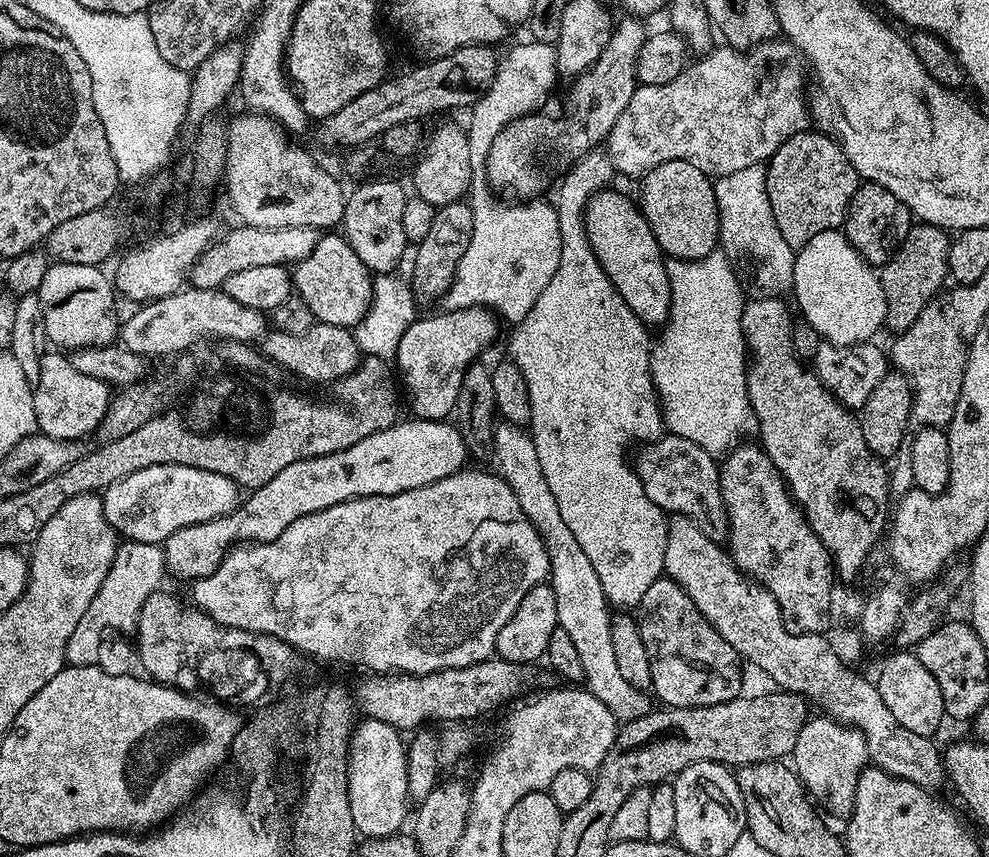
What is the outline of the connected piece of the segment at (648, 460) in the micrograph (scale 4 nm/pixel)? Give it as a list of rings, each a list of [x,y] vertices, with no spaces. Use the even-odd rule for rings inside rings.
[[[671,434],[641,448],[644,449],[634,456],[634,471],[642,482],[642,490],[646,490],[646,498],[665,514],[690,518],[711,540],[723,541],[730,525],[720,489],[720,470],[714,457],[702,450],[702,446],[694,446],[694,442]]]

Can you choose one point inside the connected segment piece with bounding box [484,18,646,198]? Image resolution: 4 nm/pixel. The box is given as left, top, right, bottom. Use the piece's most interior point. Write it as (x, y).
(595, 100)

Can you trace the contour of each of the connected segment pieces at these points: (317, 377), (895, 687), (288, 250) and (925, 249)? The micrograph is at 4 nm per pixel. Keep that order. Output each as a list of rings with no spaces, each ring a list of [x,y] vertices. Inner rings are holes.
[[[315,323],[306,330],[306,334],[282,334],[272,330],[262,341],[262,351],[285,373],[293,372],[304,380],[313,380],[316,384],[335,382],[350,374],[361,365],[362,353],[356,341],[353,329],[342,326]]]
[[[896,650],[893,656],[888,656],[880,664],[880,677],[874,680],[877,690],[882,694],[882,702],[886,702],[890,714],[898,718],[898,723],[906,726],[913,734],[935,737],[940,723],[945,723],[944,707],[942,706],[942,690],[938,690],[938,681],[934,674],[918,662],[915,651]]]
[[[258,226],[230,227],[216,242],[209,246],[193,264],[190,284],[193,288],[223,289],[230,274],[242,270],[251,270],[253,266],[294,266],[318,246],[322,235],[321,229],[310,226],[278,226],[277,228],[259,228]]]
[[[923,222],[913,223],[912,228],[906,234],[906,238],[901,242],[900,249],[879,269],[882,290],[885,292],[886,324],[888,328],[893,328],[893,333],[899,334],[905,332],[910,326],[914,326],[918,314],[922,314],[922,310],[926,307],[928,301],[945,287],[944,279],[947,281],[950,276],[948,270],[949,243],[950,236],[945,229],[935,228],[933,224]]]

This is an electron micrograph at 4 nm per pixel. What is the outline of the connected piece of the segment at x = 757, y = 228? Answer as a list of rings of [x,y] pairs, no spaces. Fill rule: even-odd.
[[[764,164],[746,166],[746,170],[734,170],[734,174],[715,177],[714,198],[720,215],[719,247],[729,257],[745,256],[752,260],[752,276],[759,291],[764,294],[784,294],[793,287],[796,252],[782,238],[778,222],[774,222],[774,210],[770,210],[770,194],[766,194]]]

